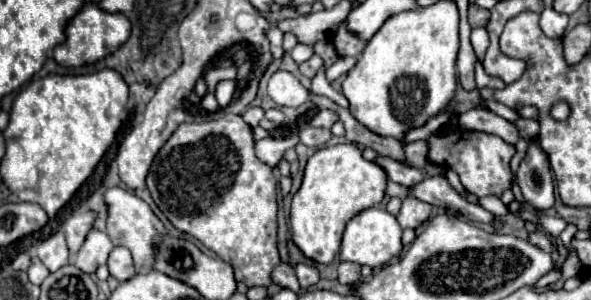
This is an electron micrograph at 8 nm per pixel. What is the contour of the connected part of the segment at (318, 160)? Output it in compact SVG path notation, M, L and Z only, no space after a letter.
M352 143L318 149L306 163L300 189L290 205L290 239L316 263L332 263L338 255L346 223L368 207L376 207L386 191L386 173L374 161L366 161Z

